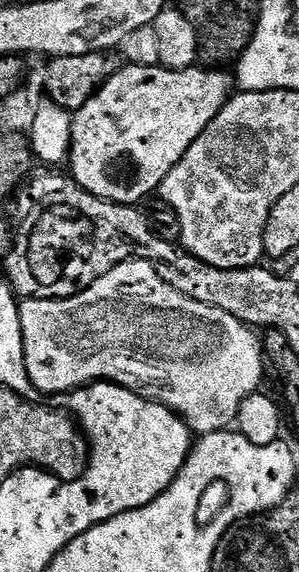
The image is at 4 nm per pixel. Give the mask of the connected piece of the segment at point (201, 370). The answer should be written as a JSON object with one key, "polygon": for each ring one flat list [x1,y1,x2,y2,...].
{"polygon":[[130,259,127,263,117,265,105,273,89,289,78,291,71,299,24,299,19,305,21,317,21,337,25,349,25,365,29,373,29,381,34,385,36,392,47,395,63,395,78,391,81,387,88,387,96,381,115,383,119,387,129,389,137,393,142,399,148,399,154,403,165,405,175,415,178,415,196,436,202,437,214,431,226,431,238,420,241,405,250,395,260,390,259,382,263,379,263,367,265,368,265,356,260,336,248,324,241,322,237,317,225,313,216,307,201,305,201,301,193,301,185,297,185,293,177,293,157,273,157,269,149,261,144,259]]}

